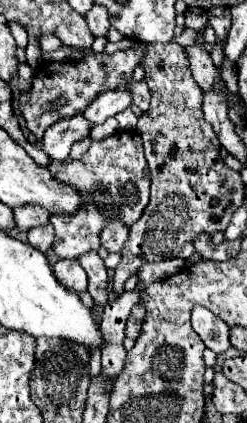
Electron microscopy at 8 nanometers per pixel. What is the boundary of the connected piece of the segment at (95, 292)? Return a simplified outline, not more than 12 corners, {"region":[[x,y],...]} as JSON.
{"region":[[96,252],[78,260],[88,274],[88,292],[98,306],[108,304],[108,276]]}

